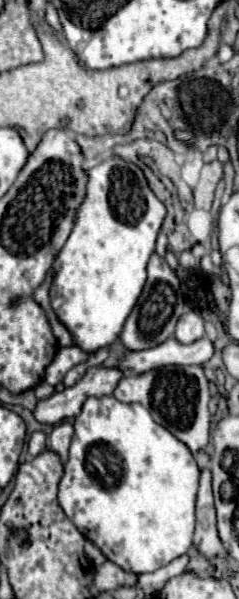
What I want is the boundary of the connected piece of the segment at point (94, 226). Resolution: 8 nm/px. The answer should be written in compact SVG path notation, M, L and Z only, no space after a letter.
M109 156L87 170L87 196L75 216L75 226L63 244L49 290L51 308L85 352L113 344L133 310L147 280L147 262L167 210L153 194L141 168Z

